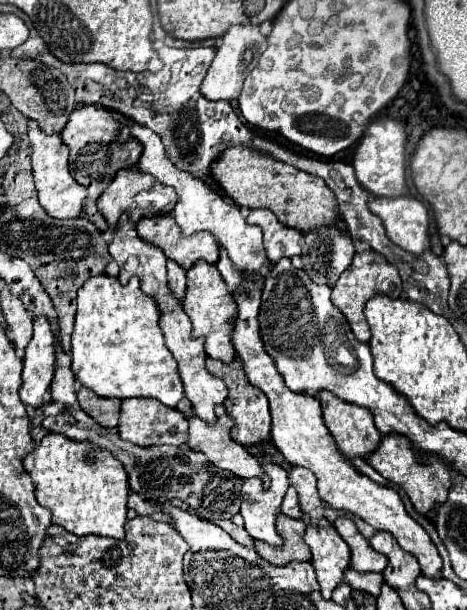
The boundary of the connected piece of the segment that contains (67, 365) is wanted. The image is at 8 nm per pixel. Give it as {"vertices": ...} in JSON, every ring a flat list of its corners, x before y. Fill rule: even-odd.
{"vertices":[[57,345,57,367,55,367,53,383,51,383,51,397,57,403,65,403,73,407,75,411,81,411,73,383,75,383,75,375,71,371,71,355,63,353,61,345]]}

